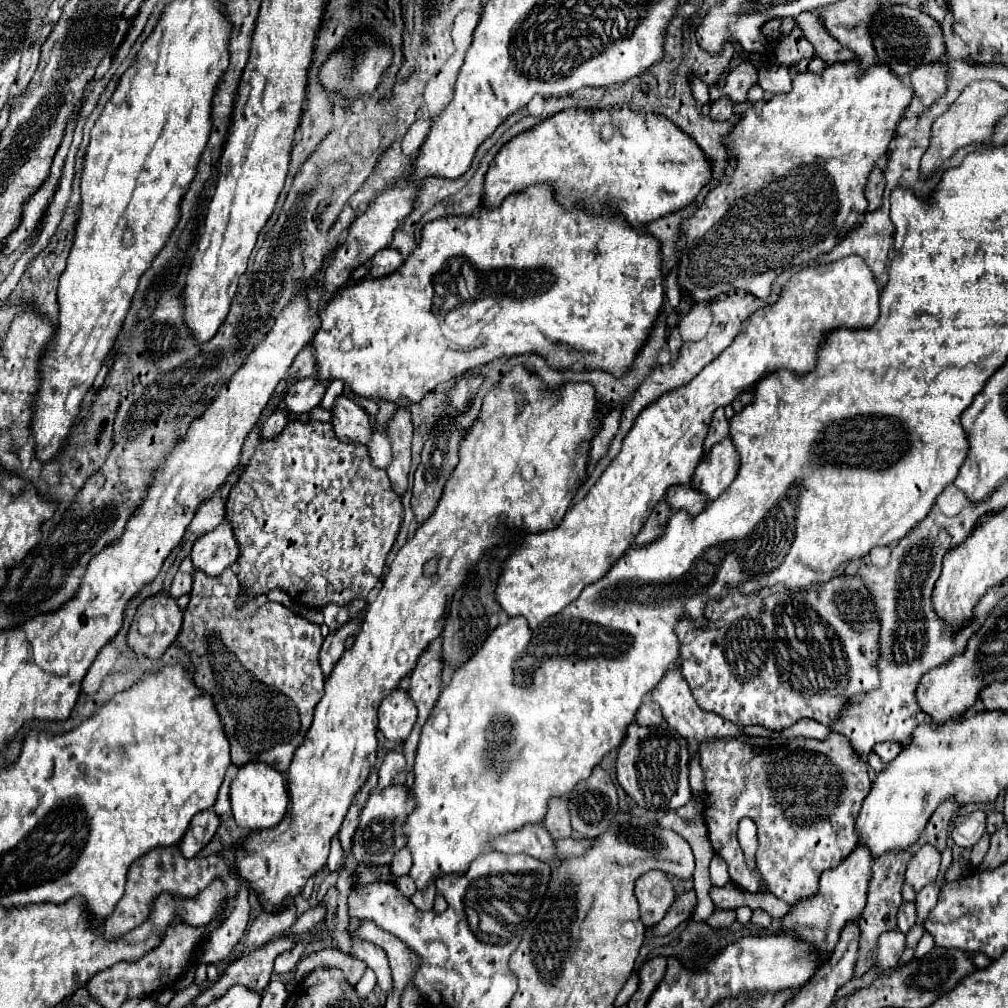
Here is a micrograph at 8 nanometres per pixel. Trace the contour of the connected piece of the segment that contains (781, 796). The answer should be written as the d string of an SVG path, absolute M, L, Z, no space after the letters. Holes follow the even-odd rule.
M831 731L825 741L795 737L783 745L767 747L763 751L755 751L751 743L743 739L713 739L701 745L699 755L701 755L703 777L705 777L703 779L705 781L705 825L707 825L709 841L715 853L725 859L729 877L737 887L749 893L757 893L759 877L761 877L769 893L793 905L793 901L799 901L801 897L815 895L819 885L819 875L825 869L837 867L857 847L855 817L859 815L863 799L869 795L871 779L867 773L865 759L861 759L853 751L845 735ZM743 817L751 817L757 825L759 875L753 875L745 867L743 851L737 843L737 823Z

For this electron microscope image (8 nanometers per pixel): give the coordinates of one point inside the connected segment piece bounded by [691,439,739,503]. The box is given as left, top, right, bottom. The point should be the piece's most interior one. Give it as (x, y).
(716, 471)

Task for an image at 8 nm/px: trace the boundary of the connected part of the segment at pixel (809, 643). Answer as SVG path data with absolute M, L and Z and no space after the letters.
M841 575L825 585L813 585L801 591L779 591L777 585L751 595L731 591L721 601L709 601L705 617L709 625L703 631L697 631L689 621L677 623L675 629L681 641L679 665L697 705L737 725L759 725L781 731L805 717L831 725L839 717L845 701L861 697L879 685L875 671L879 621L859 577Z

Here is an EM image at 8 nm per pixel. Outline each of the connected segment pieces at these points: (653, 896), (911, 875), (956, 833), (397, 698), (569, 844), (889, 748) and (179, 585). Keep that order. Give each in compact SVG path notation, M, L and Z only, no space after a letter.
M649 871L639 877L635 885L635 897L641 909L641 921L645 927L657 925L673 903L673 885L663 871Z
M925 845L925 849L917 851L905 873L905 881L913 887L915 893L919 893L925 885L935 881L939 871L939 861L941 861L941 853L931 845Z
M973 811L969 815L957 817L957 823L953 827L953 841L963 849L971 849L983 833L985 833L985 813Z
M391 691L379 705L379 731L393 743L403 743L409 737L417 719L417 709L407 691Z
M563 839L563 841L555 841L557 849L561 849L561 857L569 859L569 857L581 857L593 843L589 839Z
M893 741L877 743L877 745L873 747L873 751L881 757L881 761L883 761L885 765L889 765L889 763L901 753L901 749L903 749L903 745L901 745L901 743L893 743Z
M177 573L175 579L173 579L173 585L169 589L169 597L173 599L179 599L181 595L187 595L191 591L191 583L193 583L193 577L187 575L187 573Z

